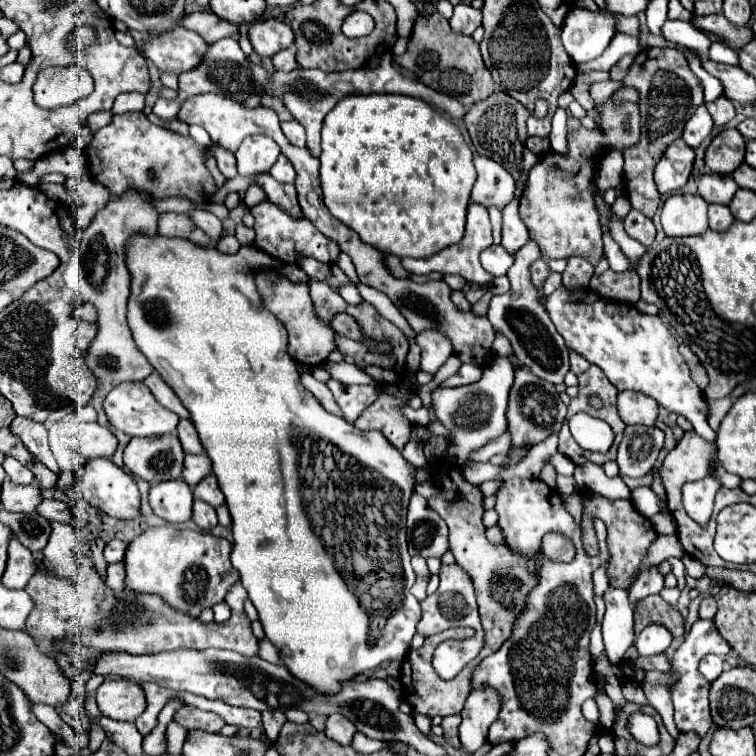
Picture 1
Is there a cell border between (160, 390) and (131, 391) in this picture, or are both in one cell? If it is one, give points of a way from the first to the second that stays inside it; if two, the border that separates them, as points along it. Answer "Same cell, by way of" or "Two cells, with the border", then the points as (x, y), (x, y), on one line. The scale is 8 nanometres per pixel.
Two cells, with the border (143, 381), (146, 389), (151, 390), (157, 402), (171, 410), (171, 412), (178, 414), (180, 418)

